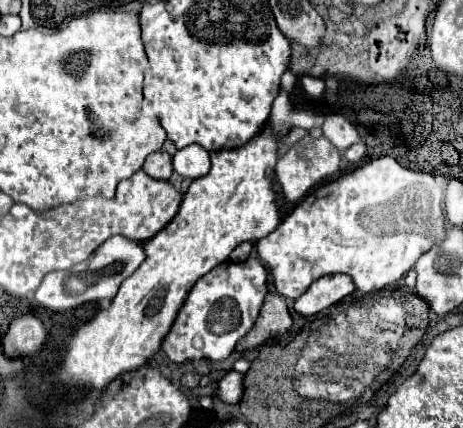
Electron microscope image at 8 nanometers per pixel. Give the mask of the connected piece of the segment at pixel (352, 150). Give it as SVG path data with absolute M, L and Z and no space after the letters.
M357 143L357 145L353 145L353 147L349 147L349 149L345 151L345 159L347 159L349 163L359 163L359 161L363 161L365 157L367 157L365 143Z

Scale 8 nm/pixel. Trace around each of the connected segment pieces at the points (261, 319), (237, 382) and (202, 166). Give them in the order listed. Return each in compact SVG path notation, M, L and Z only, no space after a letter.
M267 293L265 303L261 307L261 315L257 317L249 335L245 335L241 343L237 343L237 351L249 351L249 349L261 347L267 339L283 335L291 327L291 323L293 319L285 297L277 293Z
M229 371L221 381L219 381L219 397L225 403L237 405L243 395L243 375L237 371Z
M189 145L189 147L179 149L173 155L173 169L175 169L175 173L179 173L185 179L203 177L203 175L207 175L209 167L211 167L209 153L203 151L203 147Z

